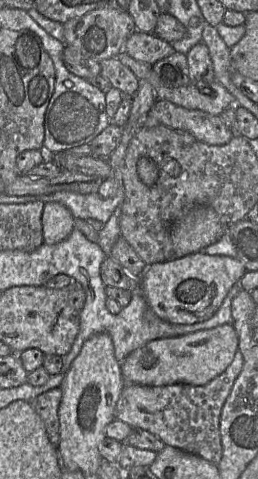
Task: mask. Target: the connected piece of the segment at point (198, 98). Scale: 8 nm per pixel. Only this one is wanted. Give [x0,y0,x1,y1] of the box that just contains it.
[156,82,237,116]

